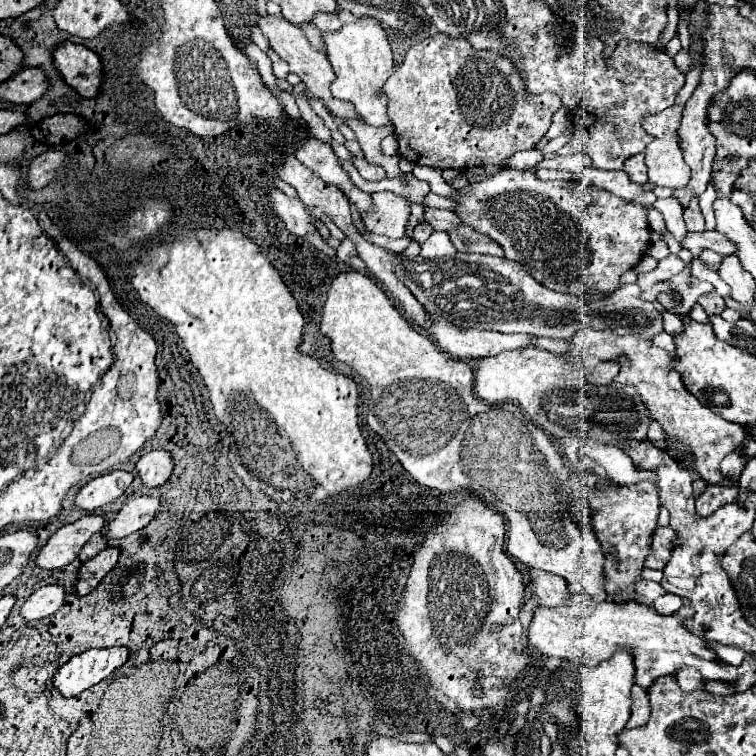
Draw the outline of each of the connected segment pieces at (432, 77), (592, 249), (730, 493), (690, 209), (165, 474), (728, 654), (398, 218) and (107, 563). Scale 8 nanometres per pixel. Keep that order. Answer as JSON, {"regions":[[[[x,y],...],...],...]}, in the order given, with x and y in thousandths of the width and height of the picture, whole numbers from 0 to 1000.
{"regions":[[[[577,44],[548,62],[534,75],[534,83],[508,110],[513,126],[513,155],[524,171],[529,205],[545,216],[566,218],[574,224],[611,224],[635,218],[664,218],[690,197],[706,197],[728,168],[730,152],[741,144],[741,131],[733,123],[701,128],[690,102],[680,86],[653,67],[627,67],[614,52],[598,52]]],[[[664,224],[635,242],[614,247],[603,266],[606,274],[601,282],[616,298],[661,321],[669,343],[688,348],[712,374],[741,388],[783,388],[783,382],[812,382],[817,372],[812,361],[825,361],[828,356],[839,353],[862,324],[857,279],[849,269],[825,266],[802,250],[772,245],[767,239],[714,239],[704,226]]],[[[937,642],[934,652],[929,652],[926,657],[921,657],[921,676],[923,676],[923,681],[939,681],[950,671],[968,665],[974,657],[976,657],[976,647]]],[[[921,261],[914,265],[911,272],[905,278],[903,288],[910,306],[933,306],[933,292],[925,274],[925,261]]],[[[206,594],[193,599],[183,612],[180,612],[183,628],[193,644],[209,644],[222,636],[230,620],[230,607],[220,594]]],[[[950,853],[950,864],[955,864],[958,874],[966,874],[966,880],[979,880],[984,873],[984,861],[976,858],[976,856],[958,856],[958,853]]],[[[516,253],[495,255],[492,257],[492,263],[495,266],[493,279],[503,282],[500,287],[489,287],[489,306],[511,311],[511,313],[532,313],[532,311],[537,311],[537,306],[540,306],[540,287],[542,287],[537,263],[529,261],[529,258],[521,258]]],[[[140,724],[124,739],[114,742],[106,750],[106,755],[103,755],[101,784],[103,787],[114,787],[122,779],[127,779],[127,774],[135,769],[135,763],[140,763],[153,750],[156,734],[159,734],[159,726],[156,724]]]]}

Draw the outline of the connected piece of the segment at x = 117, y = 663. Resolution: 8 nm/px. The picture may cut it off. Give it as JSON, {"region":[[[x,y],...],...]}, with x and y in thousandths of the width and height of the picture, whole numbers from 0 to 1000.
{"region":[[[169,856],[116,858],[106,866],[98,866],[87,880],[79,882],[79,888],[71,893],[71,906],[85,922],[98,922],[140,898],[148,888],[161,882],[169,869]]]}

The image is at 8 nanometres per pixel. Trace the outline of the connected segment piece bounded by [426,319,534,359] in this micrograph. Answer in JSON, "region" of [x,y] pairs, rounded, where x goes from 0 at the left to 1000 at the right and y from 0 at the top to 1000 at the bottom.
{"region":[[[569,425],[563,438],[577,448],[577,454],[606,475],[632,475],[656,472],[667,464],[683,464],[704,459],[704,443],[669,443],[659,438],[611,435],[590,425]]]}

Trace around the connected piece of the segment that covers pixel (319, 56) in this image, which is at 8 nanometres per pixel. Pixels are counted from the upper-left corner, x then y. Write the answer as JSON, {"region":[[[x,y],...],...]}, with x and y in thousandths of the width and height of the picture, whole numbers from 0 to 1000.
{"region":[[[357,20],[357,22],[341,22],[341,36],[344,36],[344,41],[357,52],[360,65],[384,86],[384,97],[397,99],[397,104],[399,104],[399,110],[405,112],[407,123],[410,123],[413,128],[423,131],[423,134],[431,139],[431,144],[437,147],[439,155],[447,155],[447,157],[452,157],[452,160],[458,160],[458,157],[476,157],[474,149],[471,149],[471,144],[468,144],[468,139],[463,139],[463,134],[452,134],[452,131],[439,128],[437,112],[442,110],[442,91],[439,91],[434,75],[431,75],[429,70],[421,70],[421,67],[407,57],[407,52],[402,49],[402,44],[399,44],[394,36],[381,33],[378,25],[373,25],[373,22],[360,22],[360,20]]]}

